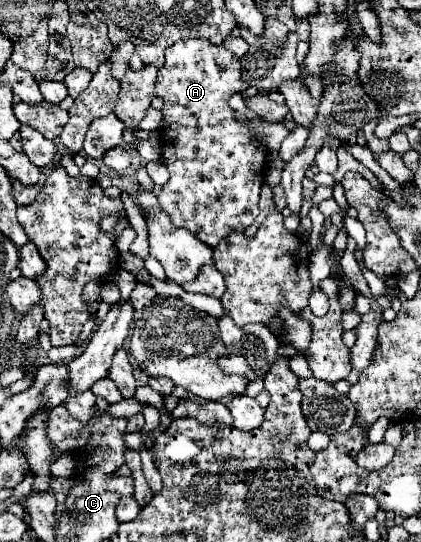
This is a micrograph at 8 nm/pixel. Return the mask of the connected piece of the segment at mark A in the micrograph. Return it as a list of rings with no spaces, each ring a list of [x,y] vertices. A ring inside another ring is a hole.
[[[181,39],[171,45],[165,51],[165,65],[157,75],[157,95],[165,103],[161,129],[163,163],[169,171],[169,181],[161,187],[159,203],[175,227],[191,231],[209,247],[215,247],[231,231],[245,231],[259,215],[257,203],[267,165],[267,149],[255,137],[253,129],[237,123],[233,117],[227,101],[241,89],[247,89],[247,83],[241,79],[239,59],[223,45],[211,45],[203,39]]]

